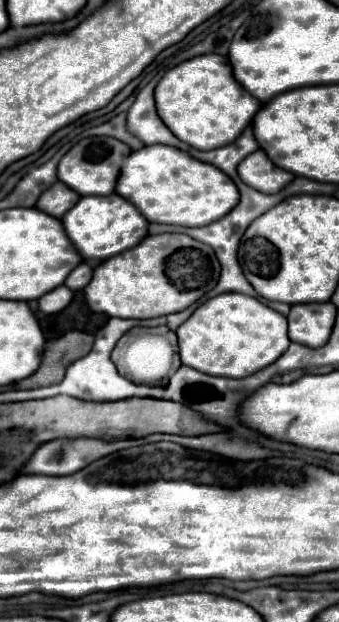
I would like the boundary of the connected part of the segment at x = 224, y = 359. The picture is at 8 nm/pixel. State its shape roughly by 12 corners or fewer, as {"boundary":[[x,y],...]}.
{"boundary":[[227,292],[179,328],[185,366],[245,378],[291,344],[287,318]]}

